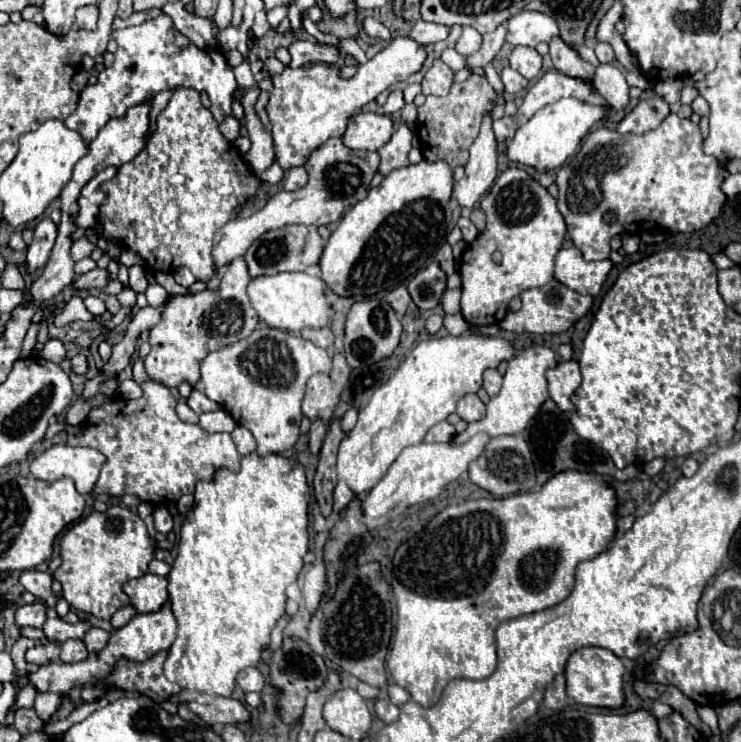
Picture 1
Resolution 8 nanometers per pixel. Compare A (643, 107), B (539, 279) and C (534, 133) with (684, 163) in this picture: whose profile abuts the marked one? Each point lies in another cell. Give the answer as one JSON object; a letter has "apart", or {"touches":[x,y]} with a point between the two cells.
{"A":{"touches":[645,131]},"B":{"touches":[562,215]},"C":{"touches":[578,146]}}

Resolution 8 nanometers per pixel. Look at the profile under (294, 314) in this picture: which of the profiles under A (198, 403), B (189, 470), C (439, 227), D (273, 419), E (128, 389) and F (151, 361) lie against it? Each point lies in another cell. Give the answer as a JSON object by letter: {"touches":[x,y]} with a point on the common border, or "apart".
{"A":"apart","B":"apart","C":{"touches":[325,285]},"D":{"touches":[280,329]},"E":"apart","F":{"touches":[249,300]}}

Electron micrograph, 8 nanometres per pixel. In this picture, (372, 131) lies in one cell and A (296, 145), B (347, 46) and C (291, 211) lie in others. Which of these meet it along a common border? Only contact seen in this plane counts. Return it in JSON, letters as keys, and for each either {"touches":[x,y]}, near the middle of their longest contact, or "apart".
{"A":{"touches":[347,121]},"B":"apart","C":{"touches":[356,150]}}

